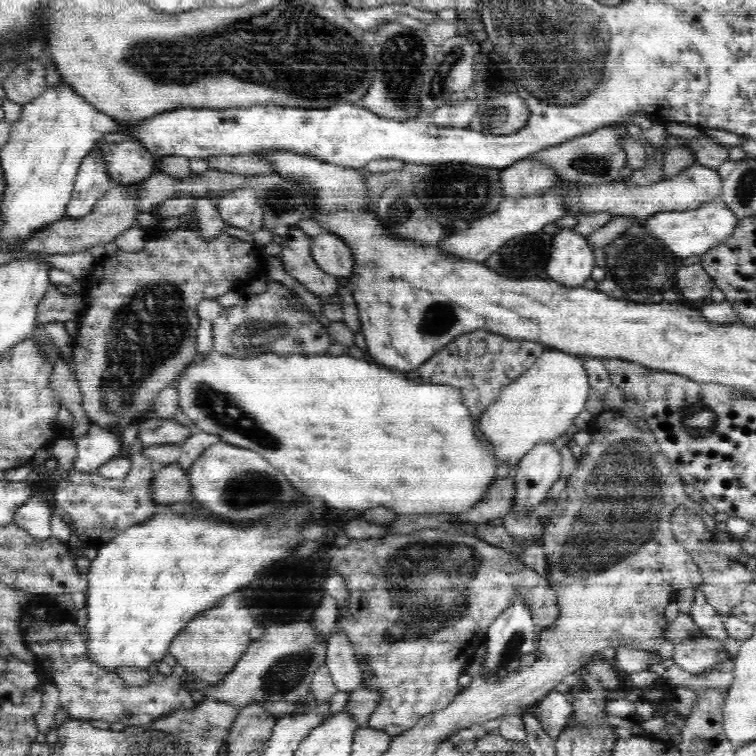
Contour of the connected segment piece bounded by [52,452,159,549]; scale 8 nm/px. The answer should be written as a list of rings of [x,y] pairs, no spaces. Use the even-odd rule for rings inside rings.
[[[129,452],[131,467],[128,474],[120,480],[102,478],[97,472],[84,473],[70,471],[66,478],[57,481],[52,505],[54,512],[61,516],[68,516],[72,522],[73,534],[86,547],[99,549],[108,544],[118,532],[144,522],[156,514],[159,505],[152,500],[150,486],[154,480],[157,465],[145,456],[144,452]]]

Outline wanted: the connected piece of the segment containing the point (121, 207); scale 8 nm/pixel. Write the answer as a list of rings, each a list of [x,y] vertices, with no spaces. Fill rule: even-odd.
[[[116,184],[104,196],[98,200],[94,210],[82,218],[70,219],[62,217],[46,230],[39,232],[28,245],[28,252],[40,252],[42,254],[74,254],[89,250],[92,246],[113,242],[118,235],[126,233],[130,228],[136,227],[135,217],[139,212],[137,208],[137,190],[135,184]]]

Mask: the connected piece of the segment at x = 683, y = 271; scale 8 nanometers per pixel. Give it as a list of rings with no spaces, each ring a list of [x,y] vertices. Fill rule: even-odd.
[[[701,263],[680,266],[675,274],[675,289],[682,301],[702,300],[709,297],[714,281],[711,275],[703,269]]]

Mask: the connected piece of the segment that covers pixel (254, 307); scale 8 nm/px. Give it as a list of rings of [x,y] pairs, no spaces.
[[[268,280],[267,289],[261,294],[241,296],[237,305],[224,307],[212,321],[213,345],[218,351],[230,355],[256,355],[262,351],[276,354],[322,354],[332,344],[324,327],[302,299],[289,287],[278,281]]]

